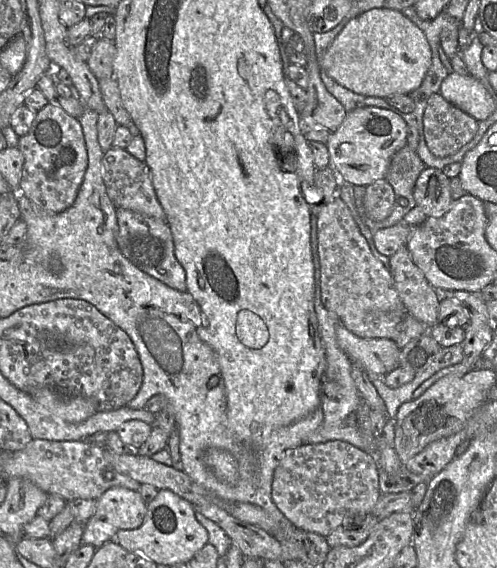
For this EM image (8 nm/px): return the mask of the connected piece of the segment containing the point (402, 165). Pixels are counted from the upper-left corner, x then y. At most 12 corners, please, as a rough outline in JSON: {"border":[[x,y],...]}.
{"border":[[407,145],[394,154],[385,176],[394,190],[393,208],[377,230],[403,223],[417,205],[413,190],[426,166]]}

